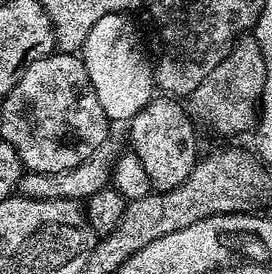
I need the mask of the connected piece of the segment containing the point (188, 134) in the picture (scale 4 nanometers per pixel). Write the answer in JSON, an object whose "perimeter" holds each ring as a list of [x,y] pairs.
{"perimeter":[[[167,94],[157,95],[127,125],[132,139],[130,152],[138,158],[149,175],[149,182],[157,192],[180,187],[198,159],[196,153],[196,127],[185,105]]]}

